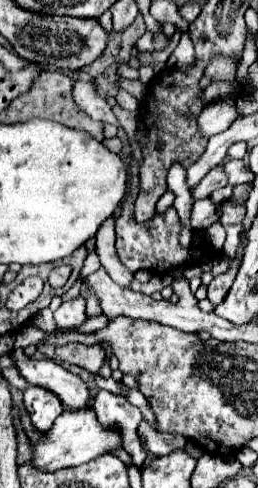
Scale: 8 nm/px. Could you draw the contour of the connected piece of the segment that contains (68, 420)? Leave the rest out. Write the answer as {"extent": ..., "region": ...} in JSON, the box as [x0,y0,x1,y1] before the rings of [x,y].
{"extent":[31,410,121,472],"region":[[[79,410],[79,412],[63,412],[51,426],[51,430],[45,432],[45,436],[37,442],[31,440],[31,464],[37,470],[55,472],[61,468],[81,466],[101,454],[105,454],[111,448],[121,448],[121,434],[117,434],[111,428],[103,428],[97,422],[97,416],[93,410]]]}

